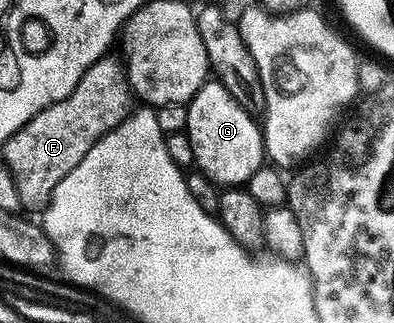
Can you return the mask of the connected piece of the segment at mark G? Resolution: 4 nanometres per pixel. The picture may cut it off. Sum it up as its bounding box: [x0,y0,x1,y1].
[184,80,266,188]

